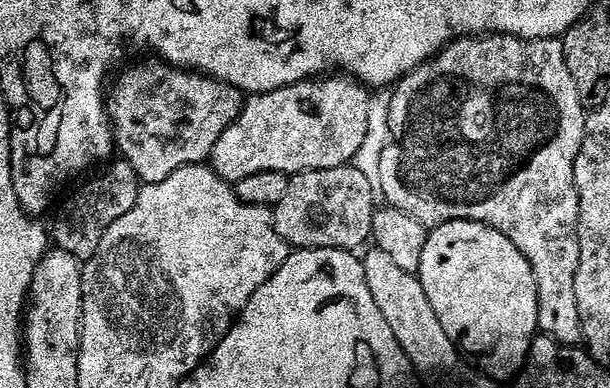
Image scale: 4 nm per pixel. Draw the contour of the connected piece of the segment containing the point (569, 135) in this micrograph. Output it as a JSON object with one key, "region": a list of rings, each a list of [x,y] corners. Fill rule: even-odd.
{"region":[[[478,34],[456,38],[452,42],[447,42],[439,54],[427,58],[422,65],[415,66],[410,73],[405,74],[399,82],[391,87],[391,91],[392,99],[390,100],[390,120],[388,123],[390,124],[390,136],[392,139],[386,144],[386,148],[382,148],[382,156],[378,164],[378,176],[380,177],[382,192],[384,193],[383,201],[394,208],[402,208],[402,212],[410,212],[410,216],[414,216],[414,220],[418,220],[425,228],[431,228],[443,222],[448,222],[451,218],[465,218],[466,220],[474,220],[475,222],[485,222],[485,224],[492,226],[498,232],[502,232],[502,236],[506,236],[506,240],[510,240],[510,244],[514,244],[514,248],[518,248],[518,252],[522,252],[522,256],[526,256],[526,260],[534,272],[534,280],[538,288],[539,333],[555,339],[556,342],[565,344],[579,343],[582,339],[582,324],[578,320],[578,299],[574,296],[574,276],[578,272],[578,192],[574,184],[574,172],[572,169],[574,168],[574,160],[578,156],[578,148],[582,148],[586,107],[580,101],[578,88],[574,88],[574,76],[570,76],[570,68],[566,68],[563,41],[560,38],[519,38],[513,34]]]}

